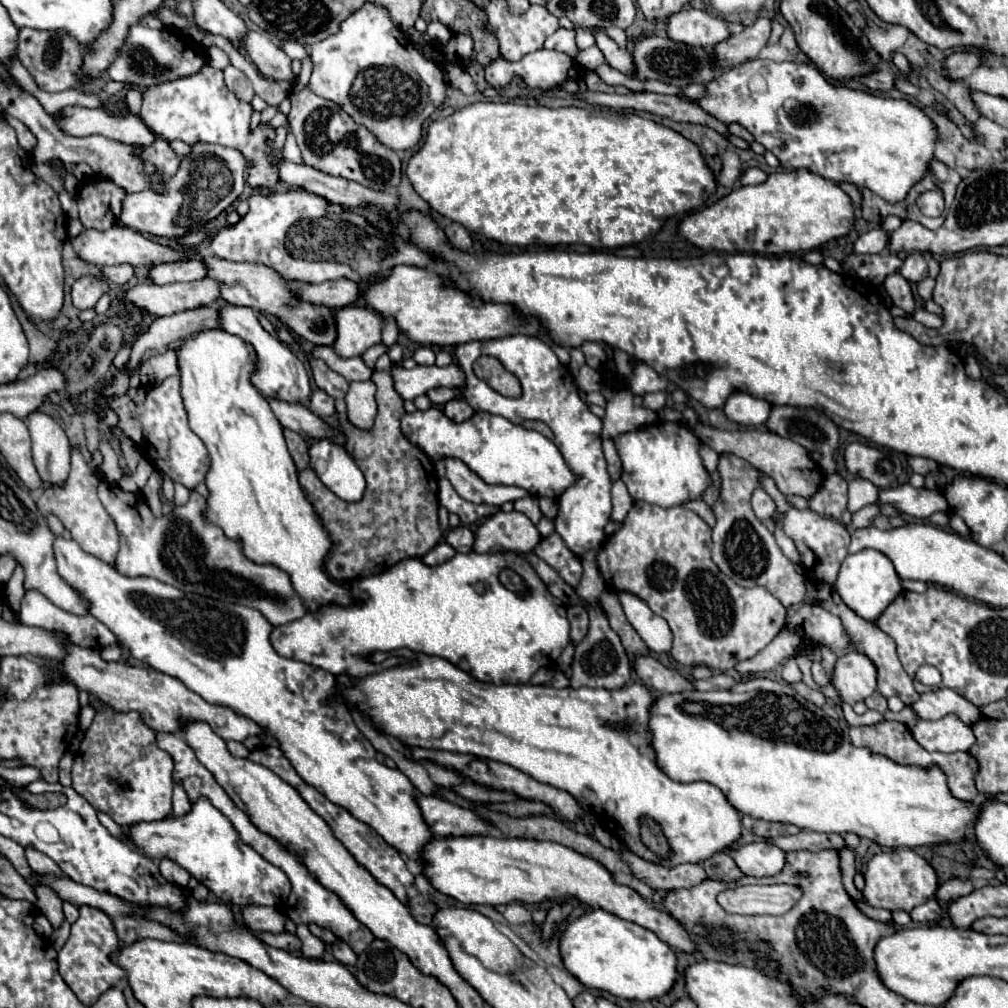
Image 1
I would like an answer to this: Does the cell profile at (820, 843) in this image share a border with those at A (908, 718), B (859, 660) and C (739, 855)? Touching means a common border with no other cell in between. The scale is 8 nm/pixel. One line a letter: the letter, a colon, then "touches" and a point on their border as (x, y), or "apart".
A: apart
B: apart
C: touches (775, 845)

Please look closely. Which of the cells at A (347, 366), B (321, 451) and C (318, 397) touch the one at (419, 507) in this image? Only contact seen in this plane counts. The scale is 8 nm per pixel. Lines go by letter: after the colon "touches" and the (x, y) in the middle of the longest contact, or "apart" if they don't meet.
A: touches (330, 368)
B: touches (332, 490)
C: touches (330, 396)

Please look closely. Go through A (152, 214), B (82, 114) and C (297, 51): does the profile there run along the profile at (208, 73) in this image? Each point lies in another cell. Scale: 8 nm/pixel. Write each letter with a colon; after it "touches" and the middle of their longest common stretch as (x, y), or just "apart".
A: touches (228, 147)
B: touches (140, 117)
C: apart

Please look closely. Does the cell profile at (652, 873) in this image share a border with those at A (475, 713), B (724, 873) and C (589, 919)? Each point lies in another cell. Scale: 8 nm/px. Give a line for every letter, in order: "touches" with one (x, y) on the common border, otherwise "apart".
A: touches (662, 863)
B: touches (704, 870)
C: apart

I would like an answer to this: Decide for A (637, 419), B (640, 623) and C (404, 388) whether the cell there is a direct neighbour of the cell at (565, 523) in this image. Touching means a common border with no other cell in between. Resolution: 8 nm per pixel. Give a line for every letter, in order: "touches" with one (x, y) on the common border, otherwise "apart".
A: touches (601, 429)
B: apart
C: touches (461, 370)

